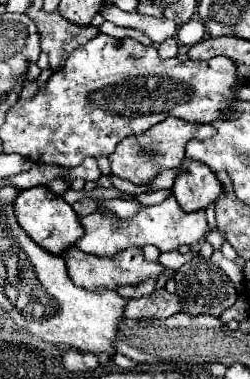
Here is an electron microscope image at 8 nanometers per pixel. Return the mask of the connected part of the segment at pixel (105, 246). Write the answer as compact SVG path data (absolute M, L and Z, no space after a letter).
M173 195L157 205L147 205L147 207L141 205L137 215L133 215L131 219L119 219L109 213L97 211L87 217L81 217L79 221L85 233L77 241L77 247L81 247L81 251L89 251L91 255L101 255L101 257L111 257L127 247L145 247L145 245L155 245L161 251L173 251L179 245L193 245L201 241L209 229L205 225L207 223L205 209L197 213L185 213Z

